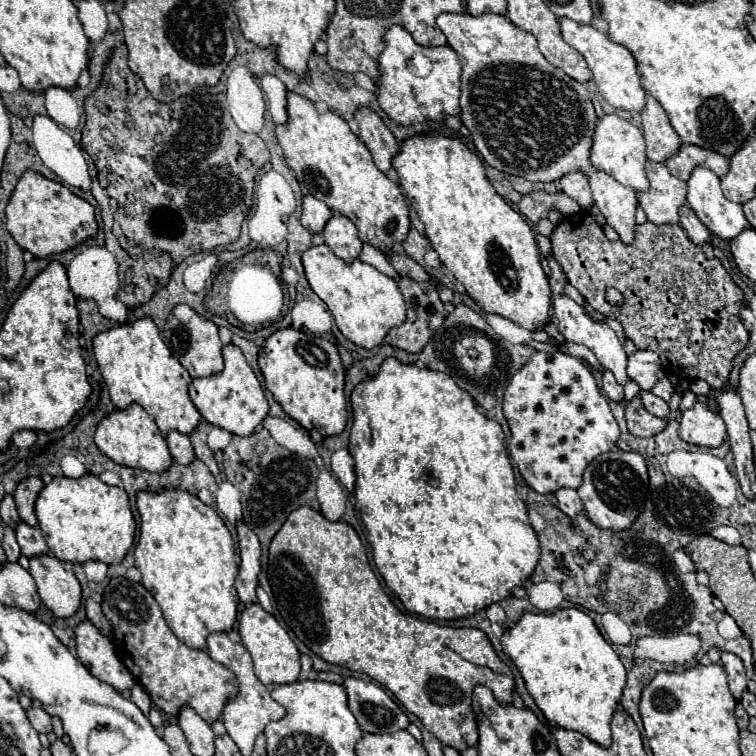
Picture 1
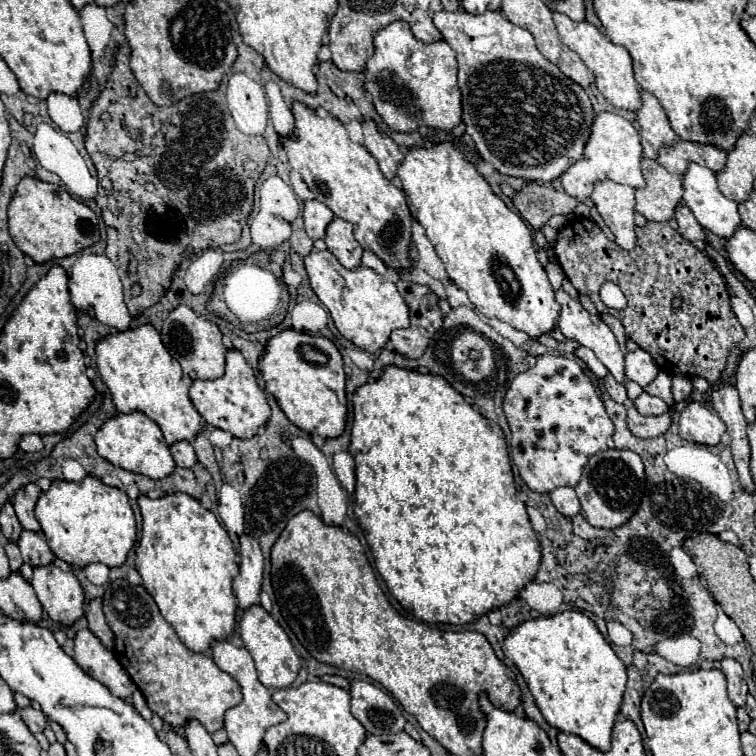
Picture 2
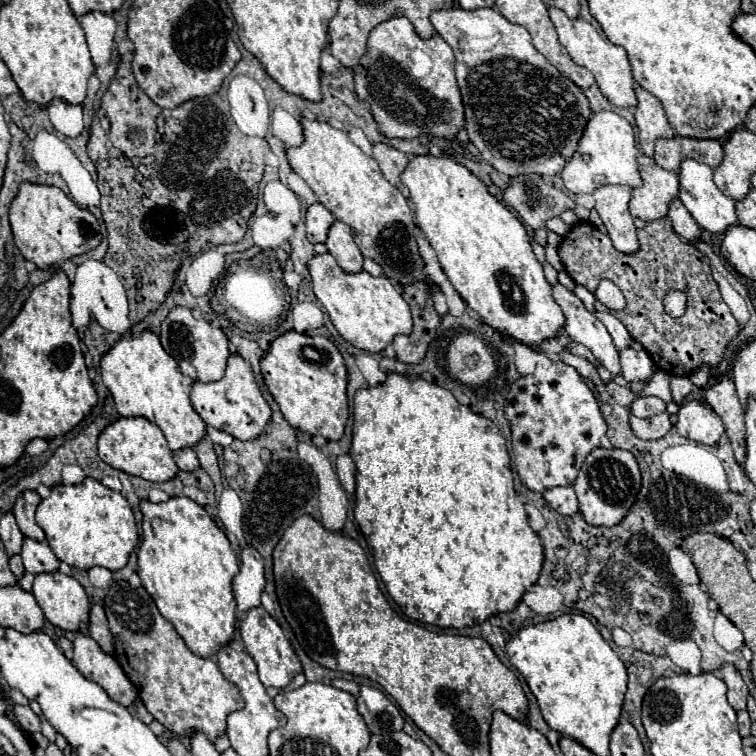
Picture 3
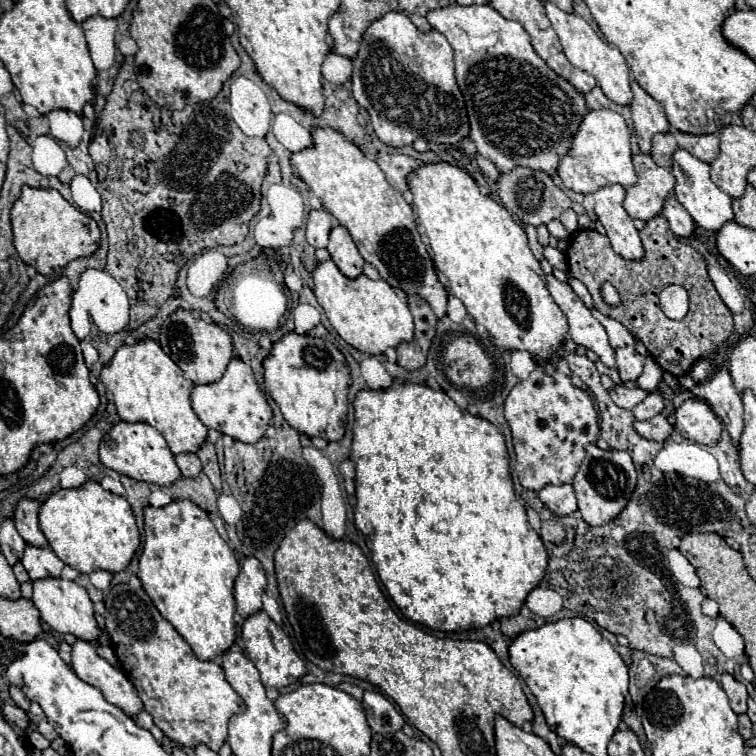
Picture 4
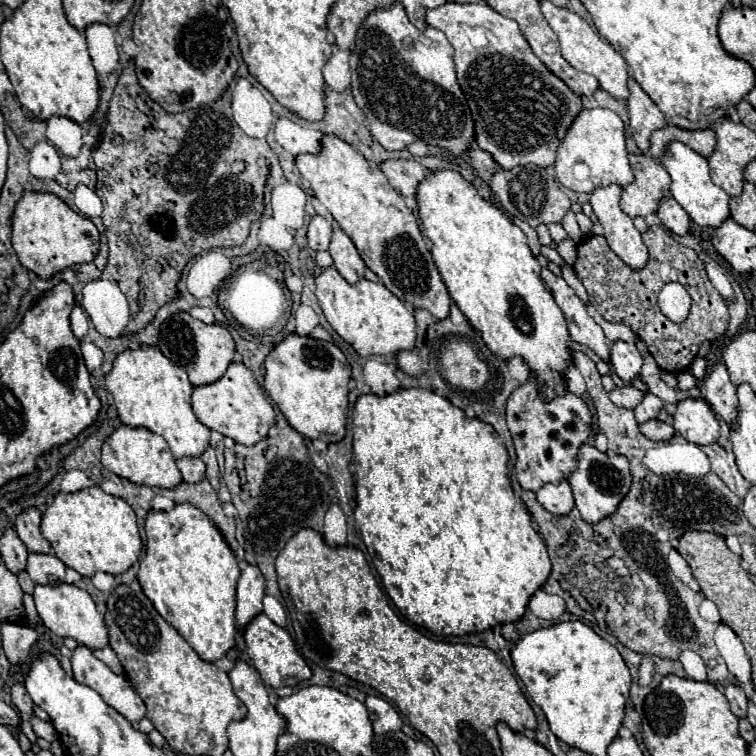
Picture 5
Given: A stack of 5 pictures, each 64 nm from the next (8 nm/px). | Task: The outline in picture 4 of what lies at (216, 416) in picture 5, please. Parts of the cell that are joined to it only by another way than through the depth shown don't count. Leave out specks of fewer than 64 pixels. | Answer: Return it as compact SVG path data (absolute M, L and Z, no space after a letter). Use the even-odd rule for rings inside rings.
M290 332L274 342L268 358L264 360L266 392L280 406L286 422L310 438L320 436L326 442L342 440L348 414L348 384L348 362L328 340ZM238 358L230 360L224 376L218 382L194 386L192 410L202 420L204 426L228 434L234 440L240 440L244 444L256 444L260 438L264 438L272 420L272 408L268 406L266 396L258 388L252 368Z

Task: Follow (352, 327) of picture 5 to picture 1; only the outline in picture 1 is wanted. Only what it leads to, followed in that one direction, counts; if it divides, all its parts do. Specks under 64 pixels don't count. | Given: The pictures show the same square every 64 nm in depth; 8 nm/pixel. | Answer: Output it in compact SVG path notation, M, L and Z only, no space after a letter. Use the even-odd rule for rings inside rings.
M326 244L308 248L308 252L304 252L302 256L302 264L310 288L330 308L338 330L356 346L372 350L382 344L390 328L404 324L406 304L396 282L380 274L374 266L364 264L360 260L354 260L352 266L346 266Z

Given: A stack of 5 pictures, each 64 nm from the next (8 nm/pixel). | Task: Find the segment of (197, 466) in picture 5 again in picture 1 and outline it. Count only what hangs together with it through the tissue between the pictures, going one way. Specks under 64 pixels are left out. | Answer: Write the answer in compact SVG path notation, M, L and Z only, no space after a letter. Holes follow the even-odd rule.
M170 432L166 442L168 442L168 448L170 448L170 454L172 454L174 462L186 466L186 464L192 464L192 460L196 460L194 448L192 448L188 436L184 436L180 432Z

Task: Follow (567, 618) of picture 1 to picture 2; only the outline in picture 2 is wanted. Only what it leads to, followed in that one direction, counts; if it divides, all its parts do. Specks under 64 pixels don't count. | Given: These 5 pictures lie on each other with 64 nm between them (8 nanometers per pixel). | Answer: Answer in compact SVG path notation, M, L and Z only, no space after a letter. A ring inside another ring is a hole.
M568 610L568 612L558 612L554 616L548 616L548 618L522 622L518 628L514 628L506 636L502 650L504 650L504 656L510 662L514 662L520 674L524 676L544 720L552 728L560 732L576 734L584 742L588 742L592 748L600 752L608 752L610 734L612 734L616 716L620 712L622 694L626 688L626 666L614 654L610 644L604 640L596 624L586 614L578 610Z

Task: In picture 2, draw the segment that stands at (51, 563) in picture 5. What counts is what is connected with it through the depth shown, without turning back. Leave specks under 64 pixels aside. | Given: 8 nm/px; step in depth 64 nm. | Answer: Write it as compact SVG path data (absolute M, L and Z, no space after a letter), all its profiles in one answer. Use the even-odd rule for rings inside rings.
M22 530L18 548L22 552L24 562L28 566L32 566L32 568L54 564L54 554L52 554L52 550L50 550L50 546L48 546L48 542L46 542L46 538L42 534Z

